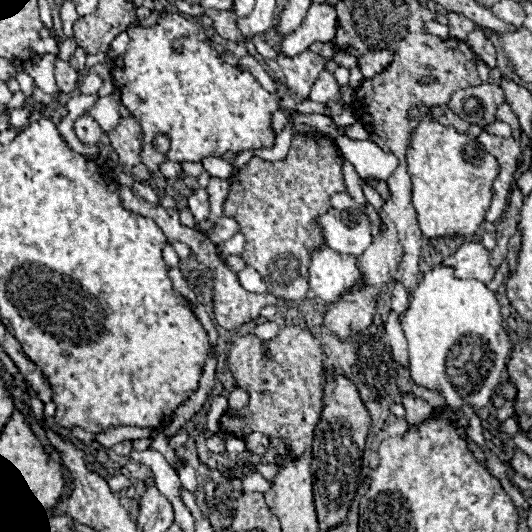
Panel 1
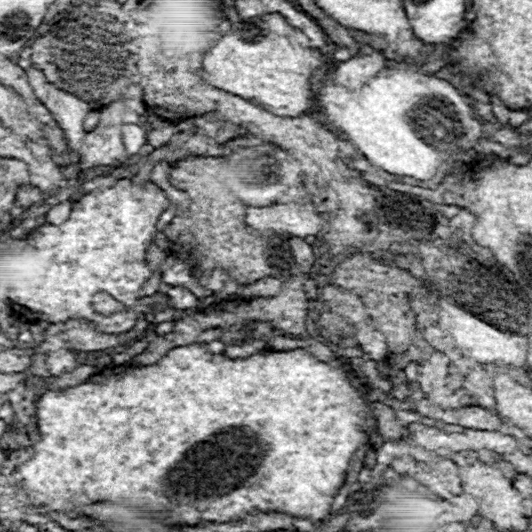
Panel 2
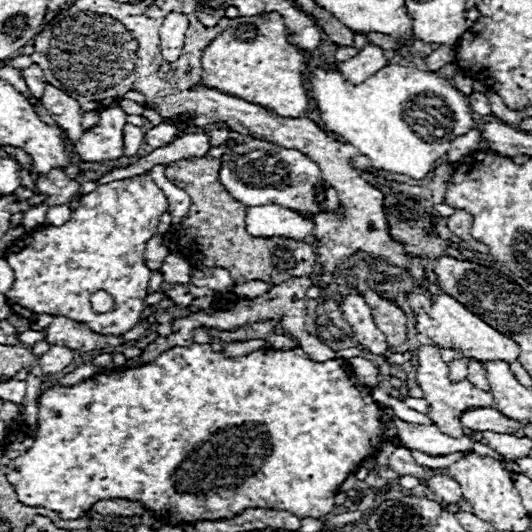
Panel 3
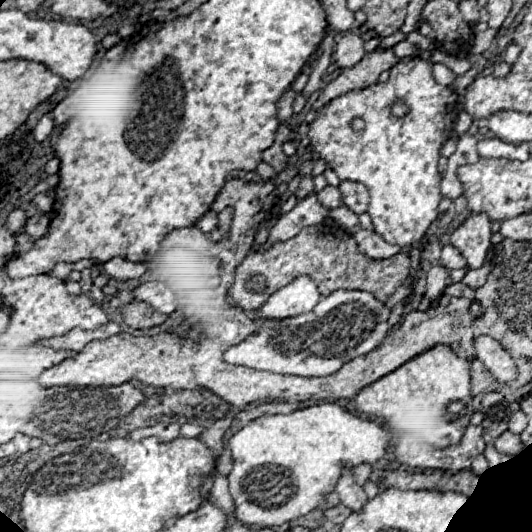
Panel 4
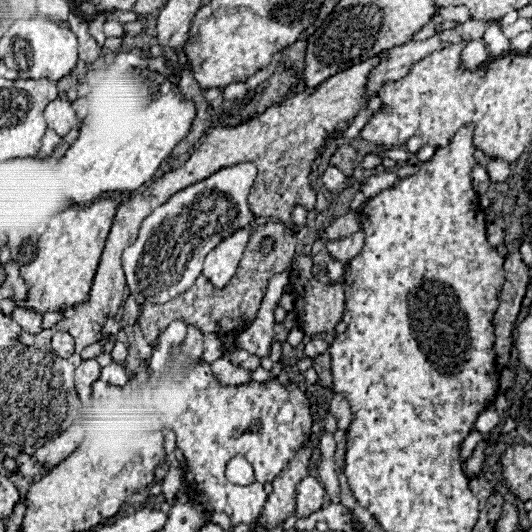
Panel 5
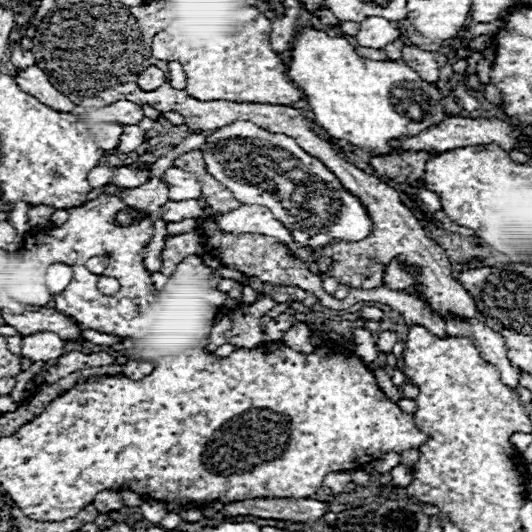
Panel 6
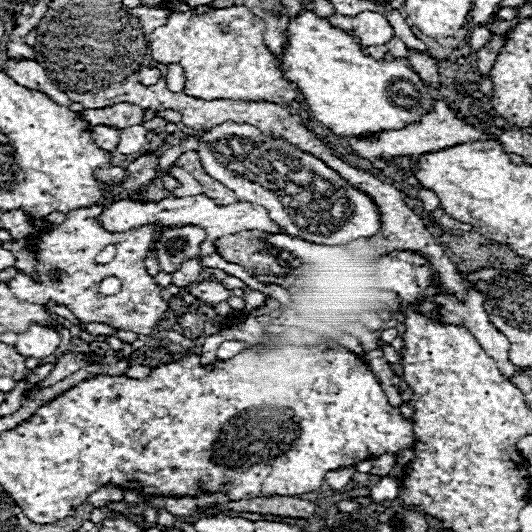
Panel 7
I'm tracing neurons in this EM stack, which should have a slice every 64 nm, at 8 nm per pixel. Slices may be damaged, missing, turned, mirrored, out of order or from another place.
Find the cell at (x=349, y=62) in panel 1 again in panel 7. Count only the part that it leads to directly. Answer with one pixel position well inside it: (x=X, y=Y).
(x=107, y=137)

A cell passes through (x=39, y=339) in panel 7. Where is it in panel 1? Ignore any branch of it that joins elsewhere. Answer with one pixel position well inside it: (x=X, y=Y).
(x=87, y=131)

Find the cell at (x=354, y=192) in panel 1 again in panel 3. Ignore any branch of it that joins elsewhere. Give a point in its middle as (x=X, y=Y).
(x=191, y=146)

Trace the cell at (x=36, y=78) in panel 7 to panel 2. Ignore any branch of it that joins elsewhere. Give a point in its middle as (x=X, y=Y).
(x=70, y=112)

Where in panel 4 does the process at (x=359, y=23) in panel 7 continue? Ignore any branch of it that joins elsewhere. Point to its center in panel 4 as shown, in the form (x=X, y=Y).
(x=350, y=493)

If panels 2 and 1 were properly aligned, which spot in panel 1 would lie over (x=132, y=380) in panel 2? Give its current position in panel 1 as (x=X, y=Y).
(x=105, y=196)

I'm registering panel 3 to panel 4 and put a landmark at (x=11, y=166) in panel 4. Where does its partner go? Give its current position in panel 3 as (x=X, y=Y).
(x=371, y=519)

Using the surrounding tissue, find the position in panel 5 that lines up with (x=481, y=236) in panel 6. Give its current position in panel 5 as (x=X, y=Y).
(x=276, y=49)

